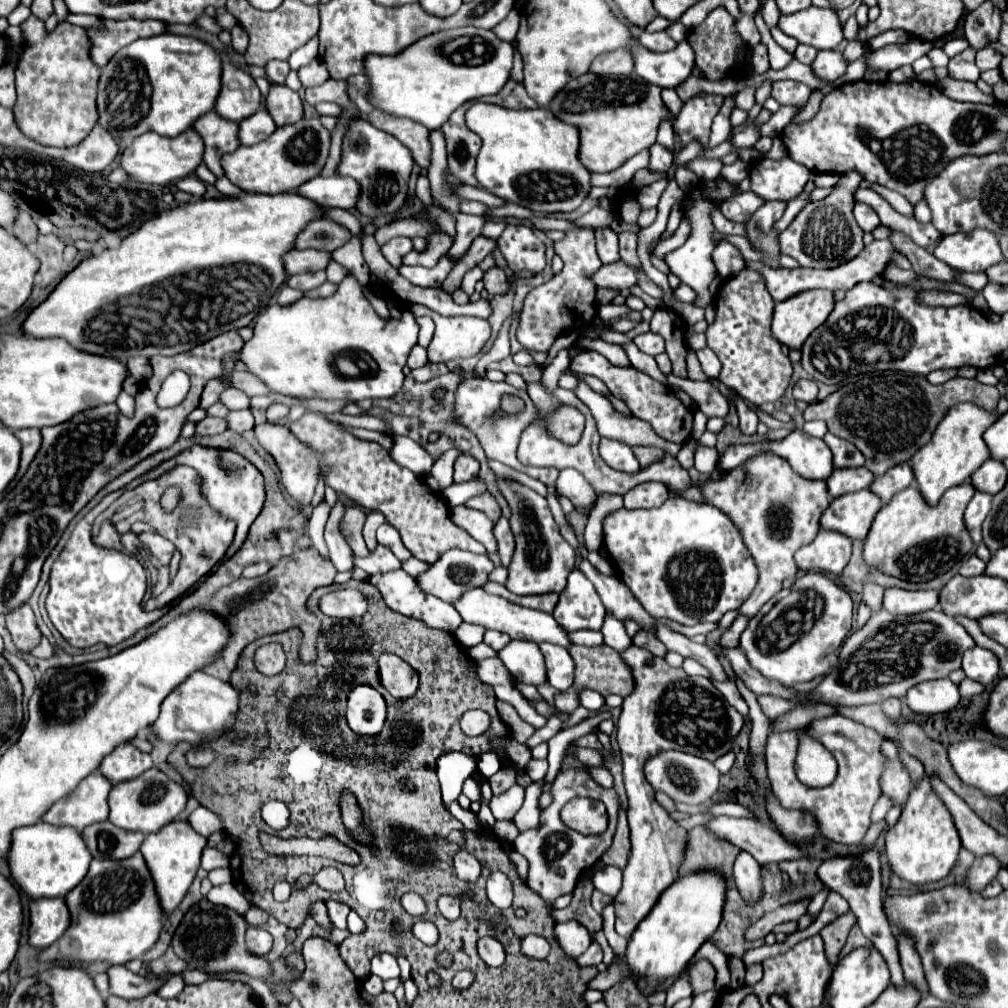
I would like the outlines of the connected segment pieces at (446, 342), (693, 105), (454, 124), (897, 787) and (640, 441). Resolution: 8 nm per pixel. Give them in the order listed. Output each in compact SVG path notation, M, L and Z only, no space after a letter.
M410 304L408 310L414 316L430 316L436 324L434 338L427 347L428 362L448 362L474 356L490 338L490 324L482 318L444 318L434 310L428 310L426 306L418 304Z
M702 94L684 102L680 114L672 124L682 148L686 148L692 140L698 140L700 146L706 148L710 138L710 124L722 106L722 100L722 96Z
M472 102L462 104L442 126L442 132L448 144L448 168L454 170L454 176L458 176L462 182L480 188L474 176L476 154L480 150L480 138L474 132L470 132L464 124L464 114L470 104Z
M884 740L880 746L880 752L886 758L886 764L880 776L882 794L888 796L894 806L902 806L912 790L912 780L898 756L898 746L892 740Z
M578 380L574 394L592 412L592 418L596 420L600 436L606 436L612 440L622 440L630 446L656 446L672 456L676 456L678 450L682 448L680 444L662 440L648 422L616 412L614 406L610 404L610 400L604 398L602 394L596 394L584 380Z

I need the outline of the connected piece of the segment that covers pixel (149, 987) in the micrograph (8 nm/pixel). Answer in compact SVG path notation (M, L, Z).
M112 966L110 976L110 994L120 998L140 998L156 992L164 980L146 980L144 976L130 972L126 966Z

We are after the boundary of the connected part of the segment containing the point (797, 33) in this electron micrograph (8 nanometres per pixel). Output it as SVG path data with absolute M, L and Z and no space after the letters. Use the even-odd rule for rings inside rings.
M816 6L788 16L780 16L778 28L786 36L796 38L800 44L810 44L818 50L832 50L844 38L836 12Z

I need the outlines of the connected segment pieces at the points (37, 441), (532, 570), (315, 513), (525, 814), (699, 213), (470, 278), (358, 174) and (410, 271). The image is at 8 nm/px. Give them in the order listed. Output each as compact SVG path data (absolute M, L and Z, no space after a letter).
M38 428L18 430L16 436L22 440L22 462L32 462L42 444L42 434Z
M496 480L498 490L506 498L510 506L510 528L514 534L514 556L508 566L508 580L506 588L520 596L532 596L532 594L560 594L566 588L566 578L574 570L576 554L574 548L562 538L558 524L554 522L554 516L548 508L546 498L542 498L538 492L530 490L528 486L514 482L514 480Z
M324 499L315 508L313 508L308 522L308 533L314 547L322 557L327 559L329 558L329 553L324 540L324 529L329 512L330 507Z
M544 780L532 782L532 784L526 788L526 800L524 800L522 808L518 810L518 814L514 816L514 822L516 822L516 826L520 828L520 832L538 826L538 820L540 820L538 796L540 796L540 792L542 792L542 790L540 790L542 784L544 784Z
M718 176L718 190L716 190L716 192L706 192L704 188L696 188L698 198L694 200L694 206L692 206L692 210L688 212L688 218L690 218L690 224L692 224L692 232L690 232L688 240L684 242L684 246L672 250L672 252L666 254L666 258L664 258L664 262L666 262L668 268L670 268L670 272L676 274L682 284L688 284L688 286L696 292L696 300L694 300L692 304L694 304L694 306L700 306L700 308L706 308L706 306L712 302L712 298L714 298L714 296L710 294L710 290L708 290L710 282L716 278L716 266L714 266L714 262L712 262L712 250L716 248L716 244L712 242L714 226L712 226L712 220L710 220L710 212L720 206L718 198L722 198L722 200L730 198L732 192L734 192L734 188L736 188L736 186L728 184L722 176Z
M478 266L472 268L470 272L466 272L466 276L464 276L464 280L462 280L462 290L464 290L468 296L472 296L472 294L474 294L474 286L476 286L478 280L482 280L482 276L484 276L484 272L482 272Z
M354 120L350 124L342 150L344 152L342 152L342 162L338 166L338 174L350 176L362 184L362 198L358 200L356 208L372 220L388 212L396 212L406 200L408 178L414 166L412 152L398 138L374 128L366 120Z
M442 256L442 260L434 268L424 268L424 266L400 266L400 274L406 276L416 286L424 288L440 288L446 276L450 274L450 268L454 266L454 260L448 256Z

